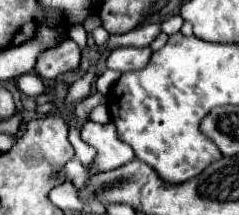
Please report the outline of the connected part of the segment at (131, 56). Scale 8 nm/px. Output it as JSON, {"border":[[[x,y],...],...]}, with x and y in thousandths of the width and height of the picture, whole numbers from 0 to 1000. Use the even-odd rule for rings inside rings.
{"border":[[[494,223],[494,233],[469,233],[452,279],[444,279],[444,307],[460,326],[494,326],[494,335],[552,335],[552,326],[594,326],[619,279],[628,279],[628,251],[636,233],[628,223]]]}

